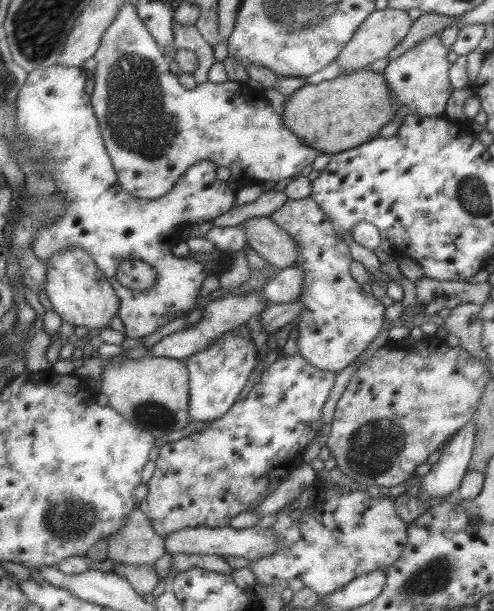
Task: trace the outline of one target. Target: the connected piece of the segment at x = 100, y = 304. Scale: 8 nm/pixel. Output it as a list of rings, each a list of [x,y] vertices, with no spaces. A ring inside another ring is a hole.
[[[69,247],[59,249],[45,263],[45,283],[43,290],[51,304],[52,310],[59,315],[62,322],[71,326],[81,325],[90,329],[103,329],[109,326],[111,317],[117,314],[119,298],[115,296],[111,284],[103,271],[95,265],[83,249]]]

